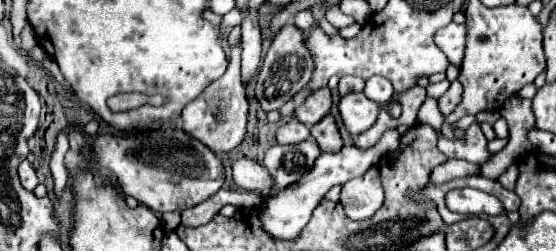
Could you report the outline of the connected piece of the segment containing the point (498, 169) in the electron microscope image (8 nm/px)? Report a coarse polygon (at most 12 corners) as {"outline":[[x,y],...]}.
{"outline":[[515,95],[501,109],[509,143],[479,171],[499,179],[533,151],[531,101]]}

